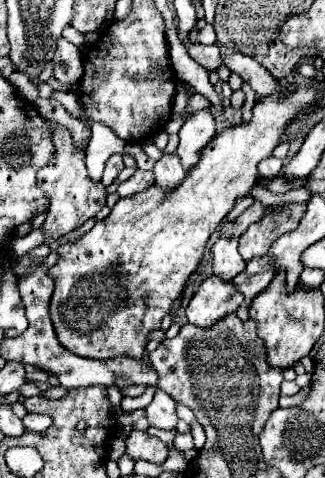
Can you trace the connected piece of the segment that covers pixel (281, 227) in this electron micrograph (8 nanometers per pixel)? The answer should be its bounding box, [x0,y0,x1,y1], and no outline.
[240,203,306,261]

